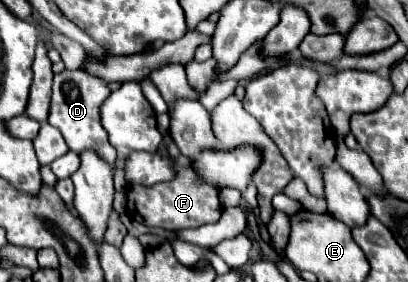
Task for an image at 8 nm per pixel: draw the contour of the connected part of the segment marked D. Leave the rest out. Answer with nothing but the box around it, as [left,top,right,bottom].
[48,71,116,163]

